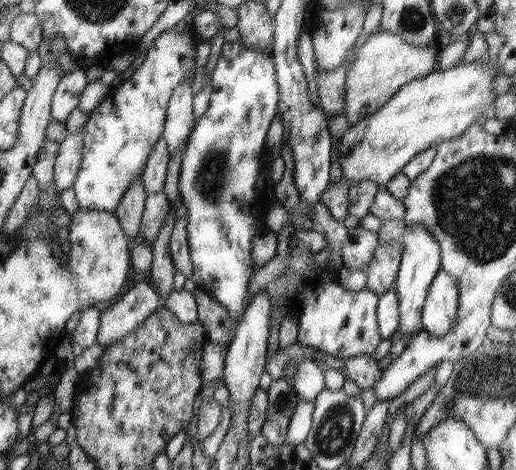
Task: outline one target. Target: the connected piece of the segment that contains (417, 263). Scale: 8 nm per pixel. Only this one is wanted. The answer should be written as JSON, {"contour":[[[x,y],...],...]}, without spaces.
{"contour":[[[420,225],[406,226],[401,242],[404,245],[404,252],[401,254],[395,291],[399,300],[399,330],[405,334],[404,336],[410,337],[412,333],[416,334],[423,328],[421,314],[424,312],[425,300],[434,277],[441,270],[441,243],[425,226]]]}

